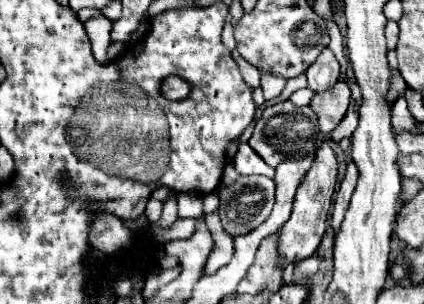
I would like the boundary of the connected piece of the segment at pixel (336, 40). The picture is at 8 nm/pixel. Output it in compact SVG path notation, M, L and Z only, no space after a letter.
M328 23L328 31L330 31L330 49L334 51L336 59L340 61L342 65L342 79L348 81L348 67L350 67L350 61L348 61L348 55L344 53L344 43L342 43L342 35L338 31L338 25L336 23Z

